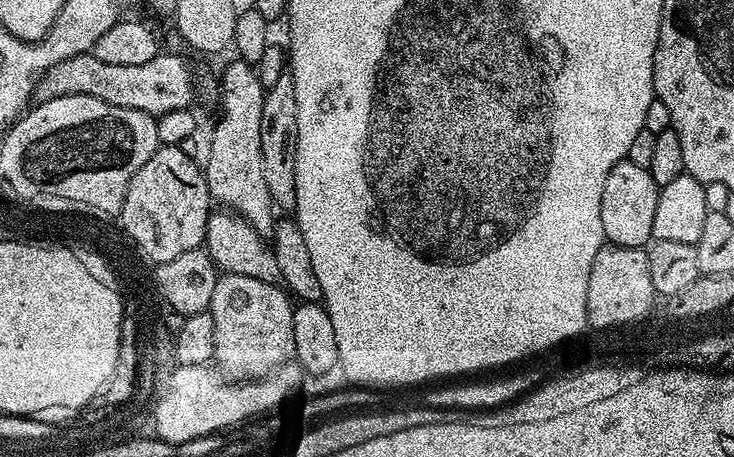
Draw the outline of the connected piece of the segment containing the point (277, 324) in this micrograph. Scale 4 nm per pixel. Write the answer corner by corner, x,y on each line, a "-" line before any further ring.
242,274
221,275
214,286
214,298
210,309
214,318
215,363
232,378
261,378
279,369
282,366
279,364
287,365
296,354
293,307
289,293
280,284
258,282
258,278
246,278

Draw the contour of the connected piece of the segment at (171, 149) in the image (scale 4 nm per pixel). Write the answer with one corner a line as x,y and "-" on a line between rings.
166,144
157,148
134,174
124,210
128,232
137,235
135,243
142,247
153,265
170,262
186,250
201,247
206,234
208,217
214,201
206,186
203,167
195,159
182,154
177,145

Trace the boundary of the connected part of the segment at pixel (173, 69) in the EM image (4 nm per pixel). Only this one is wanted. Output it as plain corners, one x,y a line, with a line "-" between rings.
165,51
163,54
150,58
150,62
142,62
142,66
117,66
111,62
102,62
102,58
91,54
66,58
58,62
58,66
50,66
42,79
37,83
34,93
37,101
53,100
63,96
89,96
106,102
109,106
122,106
126,110
142,110
149,116
158,118
170,110
192,108
192,99
196,96
196,84
192,81
192,68
180,56

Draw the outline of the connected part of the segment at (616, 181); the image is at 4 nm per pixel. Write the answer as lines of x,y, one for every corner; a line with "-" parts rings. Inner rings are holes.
621,158
606,174
606,186
602,186
602,226
605,237
613,244
644,248
652,240
654,209
658,207
661,185
654,182
647,168
634,166

